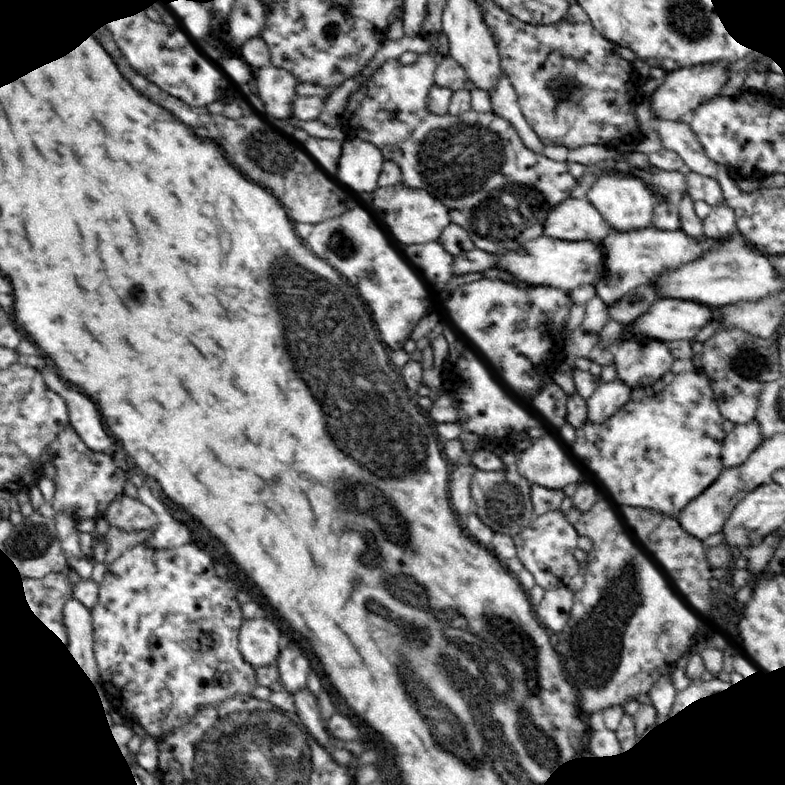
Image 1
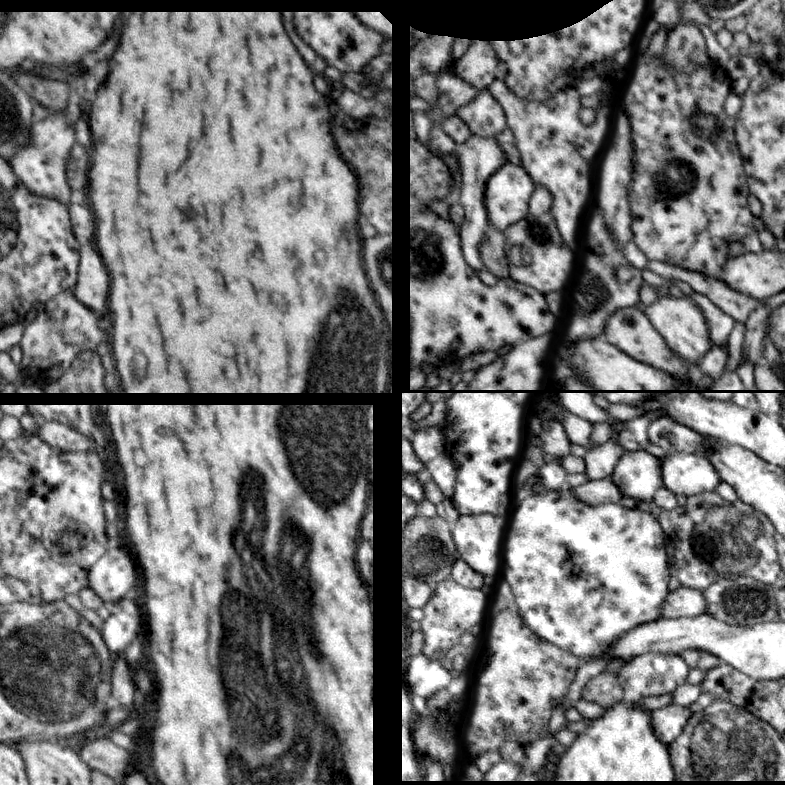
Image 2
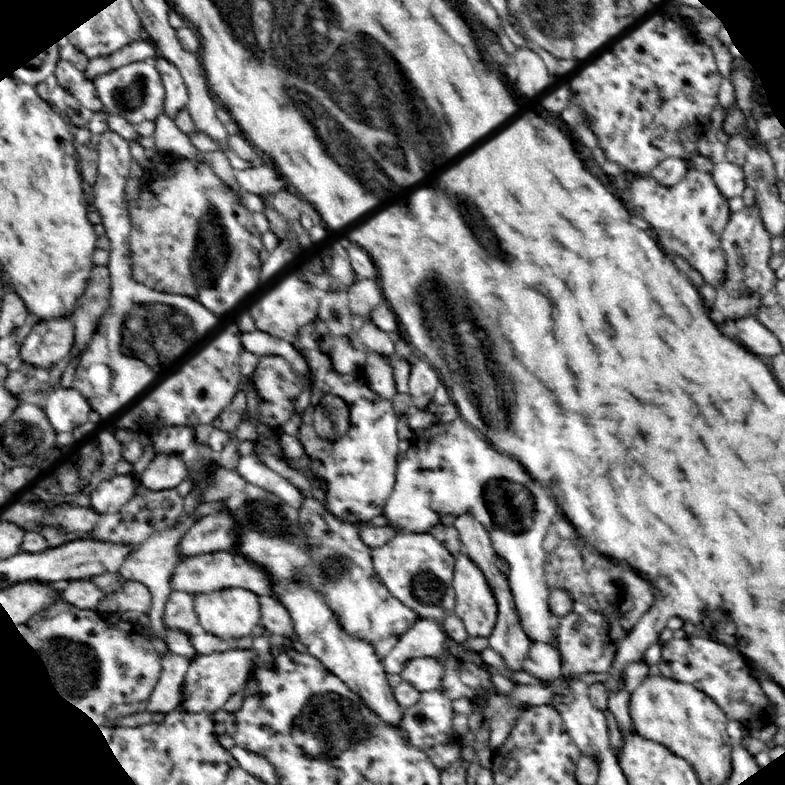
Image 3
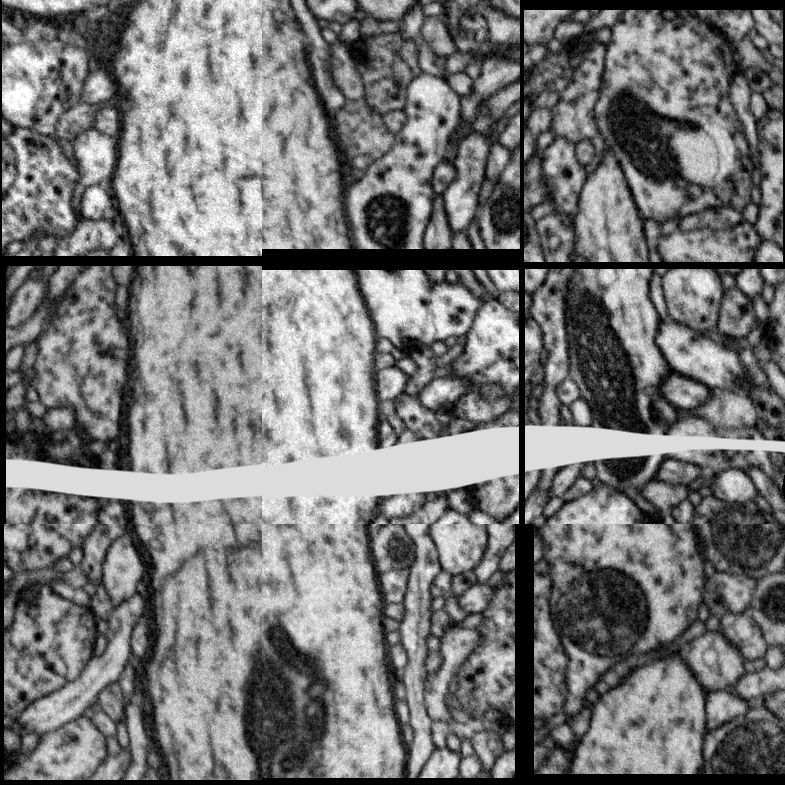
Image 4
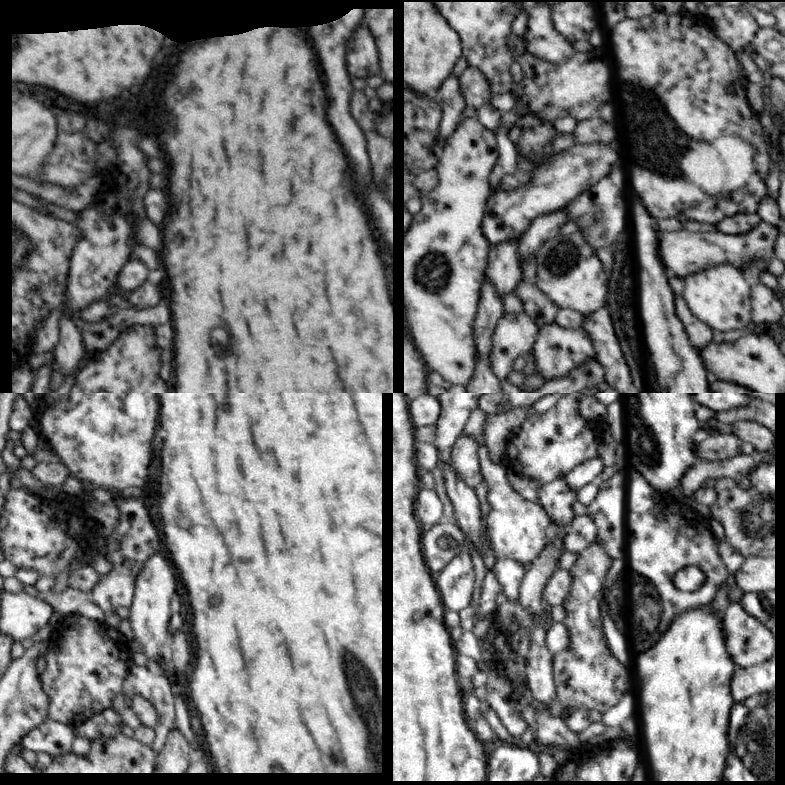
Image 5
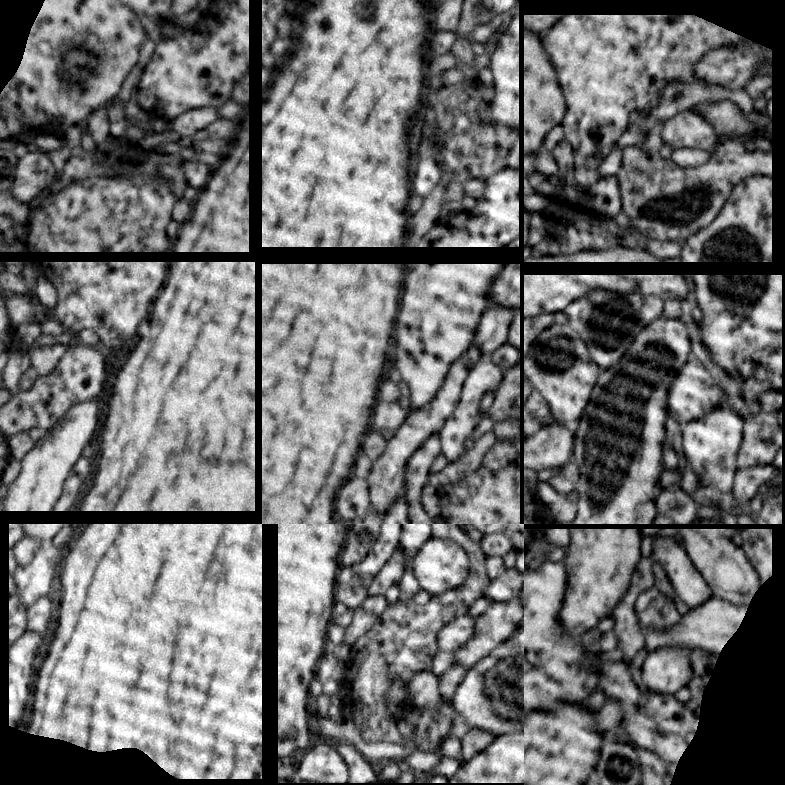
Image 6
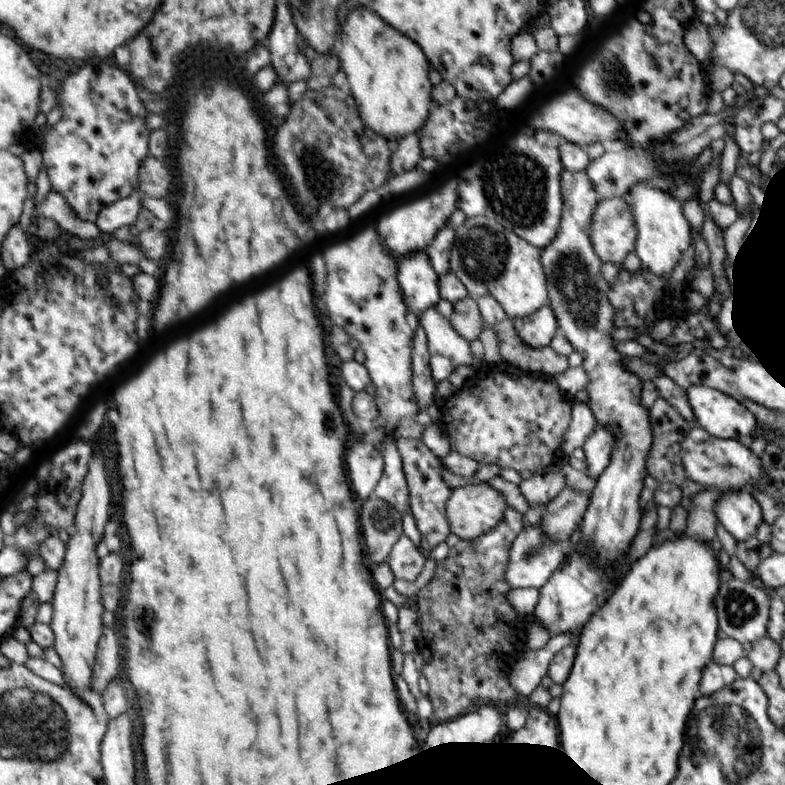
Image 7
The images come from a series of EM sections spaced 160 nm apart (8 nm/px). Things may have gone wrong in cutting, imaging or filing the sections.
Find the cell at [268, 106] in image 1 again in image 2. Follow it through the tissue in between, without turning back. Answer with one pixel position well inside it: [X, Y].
[477, 67]

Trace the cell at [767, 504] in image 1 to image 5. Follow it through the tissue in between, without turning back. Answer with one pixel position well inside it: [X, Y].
[750, 642]

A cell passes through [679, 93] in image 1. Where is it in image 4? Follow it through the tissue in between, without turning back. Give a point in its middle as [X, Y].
[727, 254]

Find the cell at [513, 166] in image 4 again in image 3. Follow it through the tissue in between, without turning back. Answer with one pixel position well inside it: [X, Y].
[425, 637]

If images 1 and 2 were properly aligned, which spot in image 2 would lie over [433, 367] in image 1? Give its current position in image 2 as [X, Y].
[435, 404]

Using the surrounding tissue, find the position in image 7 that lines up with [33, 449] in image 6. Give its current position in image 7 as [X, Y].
[62, 565]

